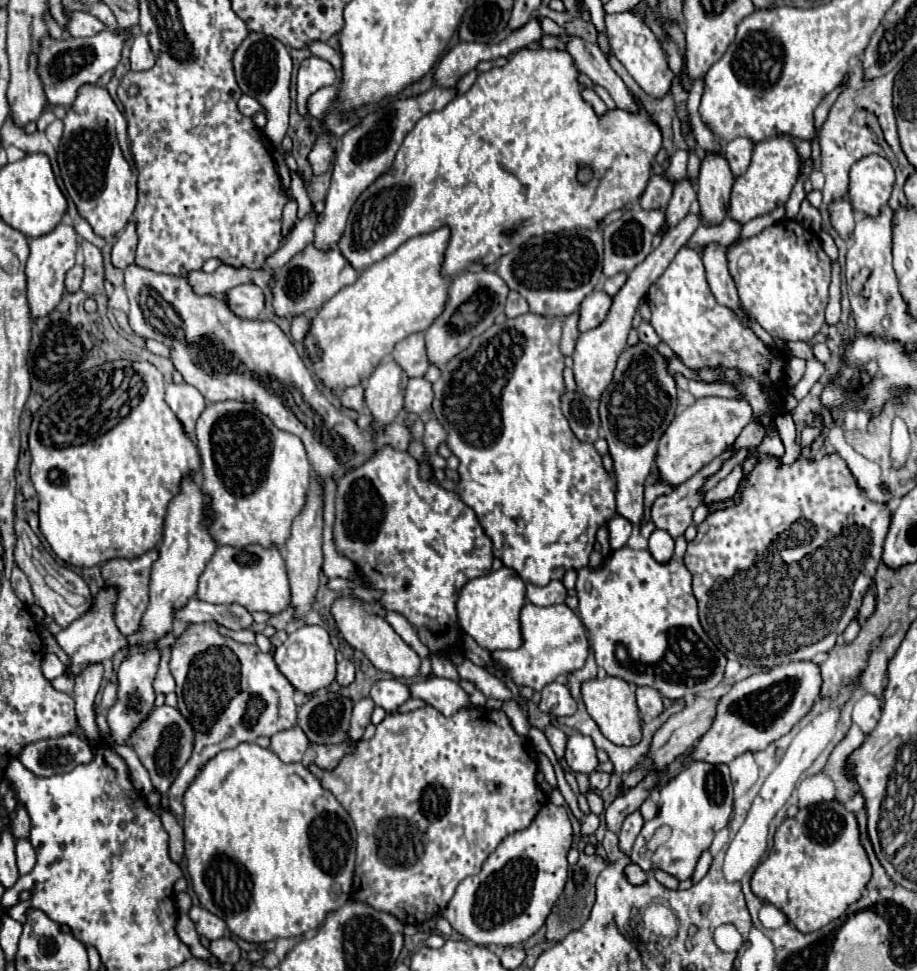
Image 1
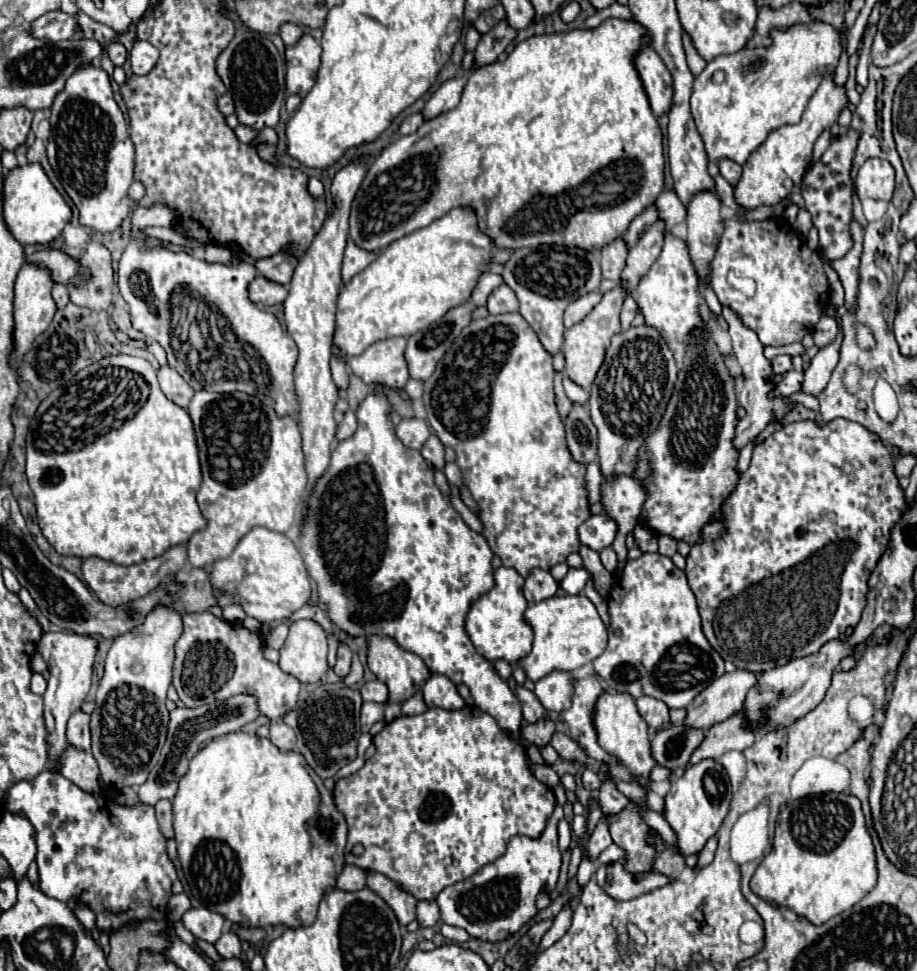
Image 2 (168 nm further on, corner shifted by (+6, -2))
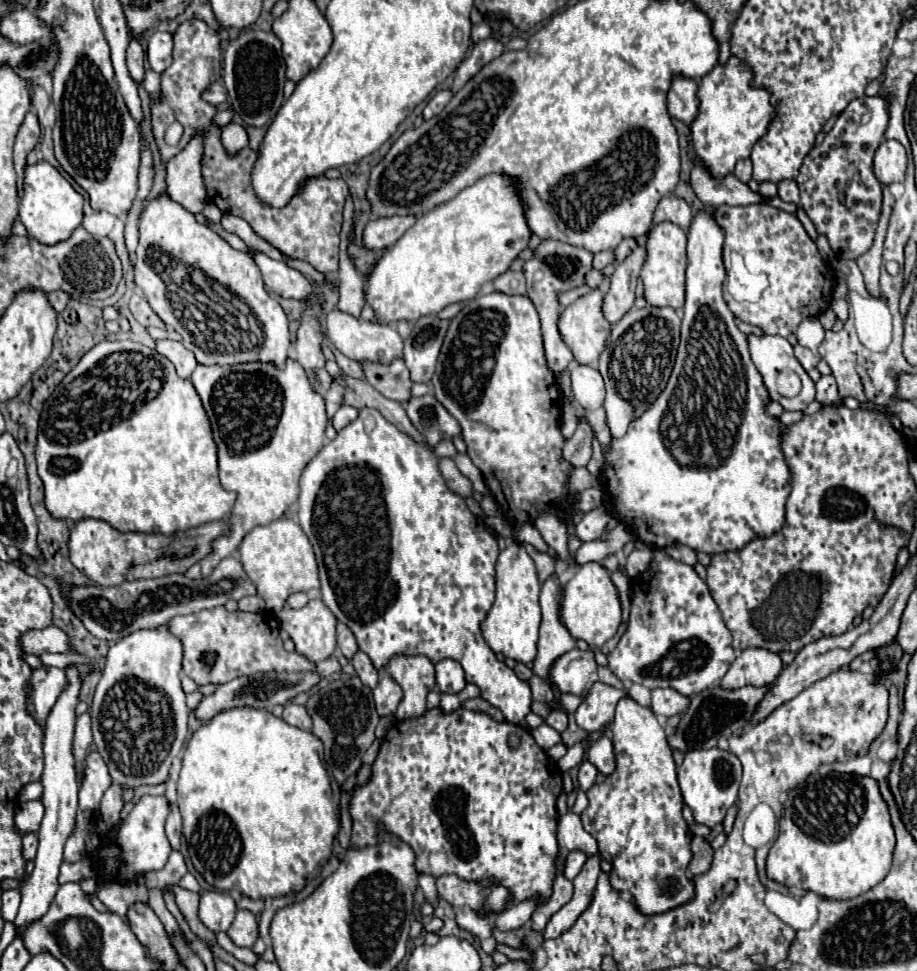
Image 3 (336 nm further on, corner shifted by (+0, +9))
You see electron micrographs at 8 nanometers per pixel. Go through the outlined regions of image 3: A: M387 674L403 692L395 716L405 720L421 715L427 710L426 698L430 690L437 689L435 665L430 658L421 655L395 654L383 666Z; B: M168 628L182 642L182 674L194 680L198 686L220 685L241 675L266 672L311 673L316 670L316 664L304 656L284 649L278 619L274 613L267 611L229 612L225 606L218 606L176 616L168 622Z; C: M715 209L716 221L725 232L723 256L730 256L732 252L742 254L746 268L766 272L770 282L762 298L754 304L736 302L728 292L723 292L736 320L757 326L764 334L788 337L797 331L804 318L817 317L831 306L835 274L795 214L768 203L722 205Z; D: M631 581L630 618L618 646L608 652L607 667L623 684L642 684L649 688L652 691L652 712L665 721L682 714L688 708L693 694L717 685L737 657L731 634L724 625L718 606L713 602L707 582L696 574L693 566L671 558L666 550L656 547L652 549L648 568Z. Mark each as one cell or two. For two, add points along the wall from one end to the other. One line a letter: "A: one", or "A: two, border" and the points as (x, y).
A: one
B: one
C: one
D: two, border (651, 690), (653, 688), (671, 687), (690, 698)

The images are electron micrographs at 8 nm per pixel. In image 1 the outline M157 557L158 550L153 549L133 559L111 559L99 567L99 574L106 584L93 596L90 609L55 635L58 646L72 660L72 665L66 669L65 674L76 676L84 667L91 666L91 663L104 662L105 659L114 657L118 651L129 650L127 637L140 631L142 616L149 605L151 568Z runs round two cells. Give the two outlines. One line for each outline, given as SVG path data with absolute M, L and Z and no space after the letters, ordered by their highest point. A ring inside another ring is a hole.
M153 549L133 559L111 559L107 561L104 566L99 567L99 574L105 580L105 583L117 589L115 621L118 630L122 635L126 636L126 638L136 634L142 627L142 616L146 612L150 600L149 583L151 568L157 557L158 550Z
M105 584L102 589L92 598L90 609L82 614L82 616L68 628L60 631L55 635L55 641L58 646L68 653L72 660L72 665L67 668L65 674L73 677L80 674L80 671L86 666L91 666L91 663L104 662L105 659L111 659L118 651L129 650L129 643L126 636L122 635L118 630L115 621L115 610L117 603L117 589L112 585Z

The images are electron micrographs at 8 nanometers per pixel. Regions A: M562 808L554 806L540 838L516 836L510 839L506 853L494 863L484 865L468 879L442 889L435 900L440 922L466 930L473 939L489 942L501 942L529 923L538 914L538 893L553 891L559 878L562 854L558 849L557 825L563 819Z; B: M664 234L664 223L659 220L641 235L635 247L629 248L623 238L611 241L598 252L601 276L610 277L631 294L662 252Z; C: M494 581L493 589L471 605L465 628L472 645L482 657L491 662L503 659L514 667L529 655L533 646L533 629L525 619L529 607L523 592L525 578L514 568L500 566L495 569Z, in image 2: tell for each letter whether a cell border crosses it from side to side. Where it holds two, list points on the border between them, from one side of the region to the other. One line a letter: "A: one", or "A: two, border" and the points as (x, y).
A: one
B: two, border (629, 248), (625, 258), (625, 265), (620, 273), (619, 283)
C: one

